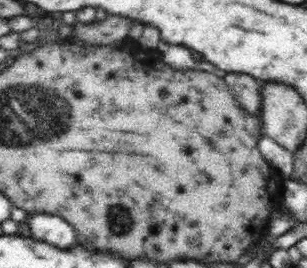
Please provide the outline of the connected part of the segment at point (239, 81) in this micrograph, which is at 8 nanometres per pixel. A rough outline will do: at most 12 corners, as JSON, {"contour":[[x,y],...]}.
{"contour":[[226,73],[230,92],[250,115],[261,118],[259,81]]}

